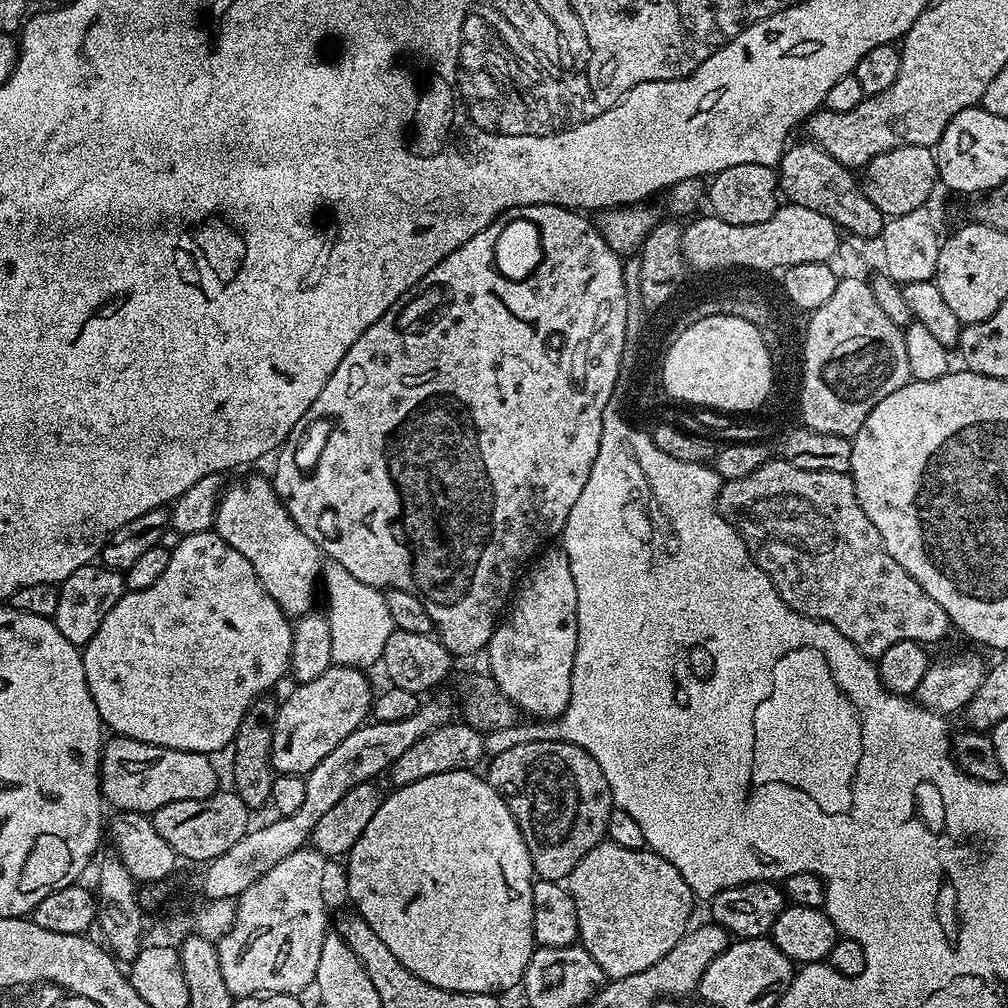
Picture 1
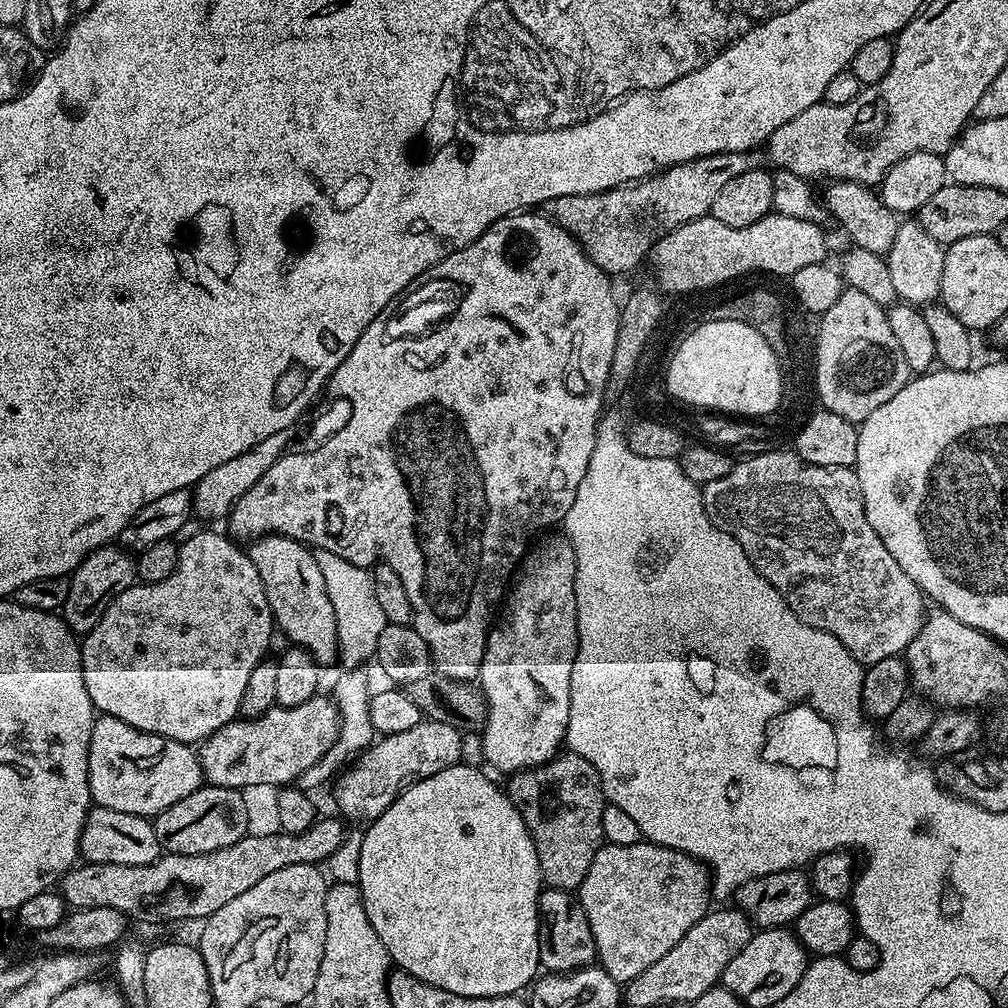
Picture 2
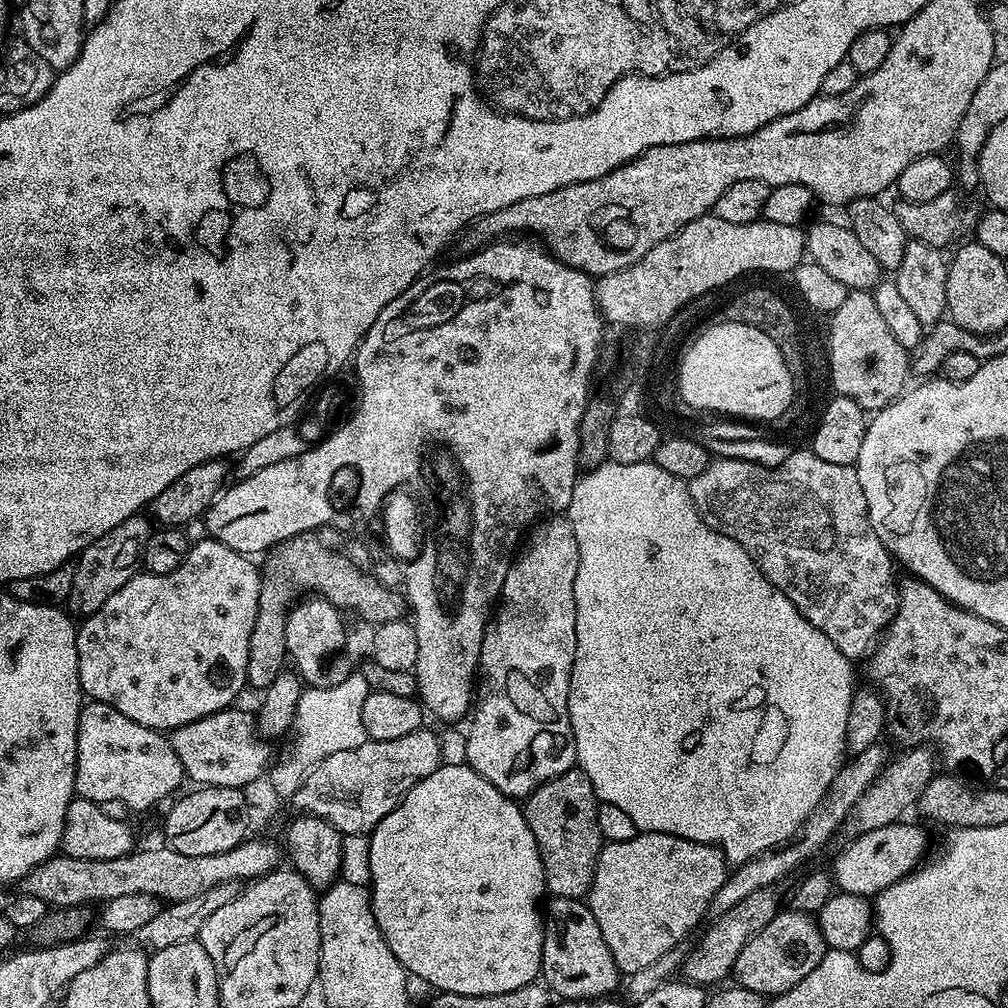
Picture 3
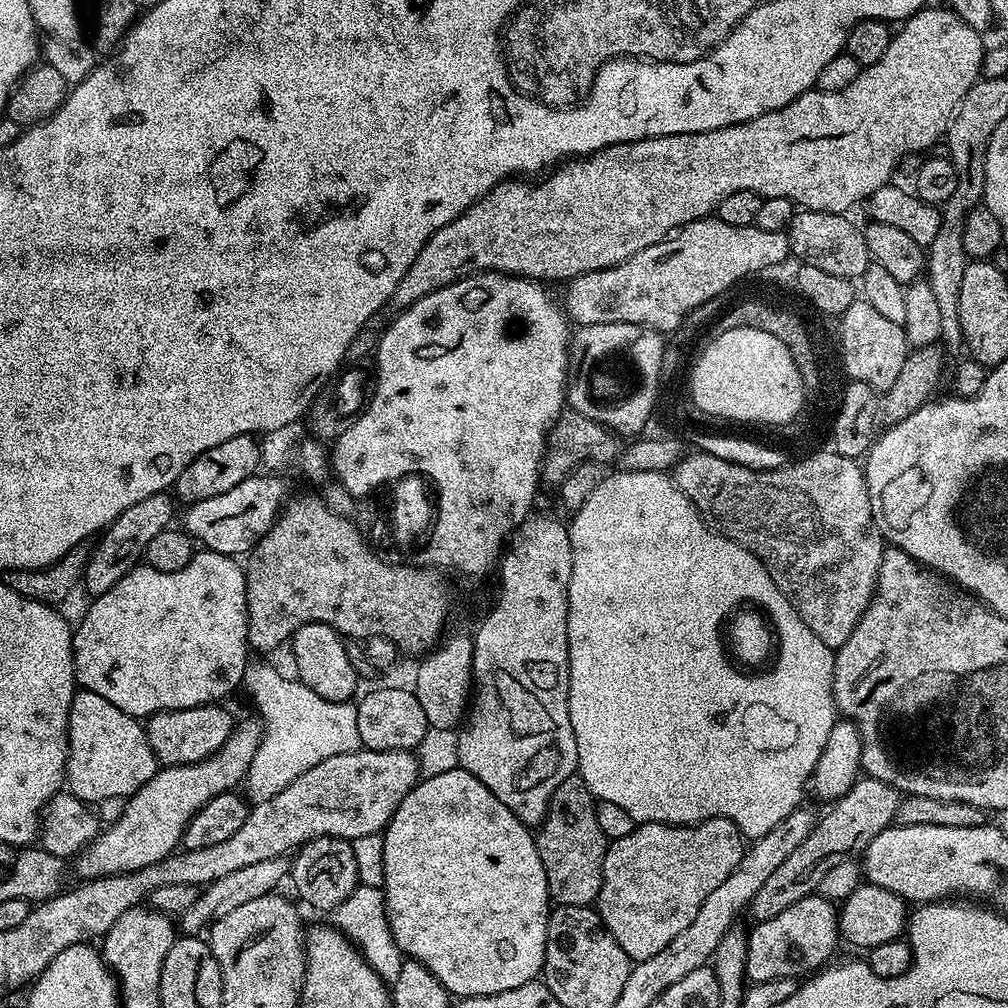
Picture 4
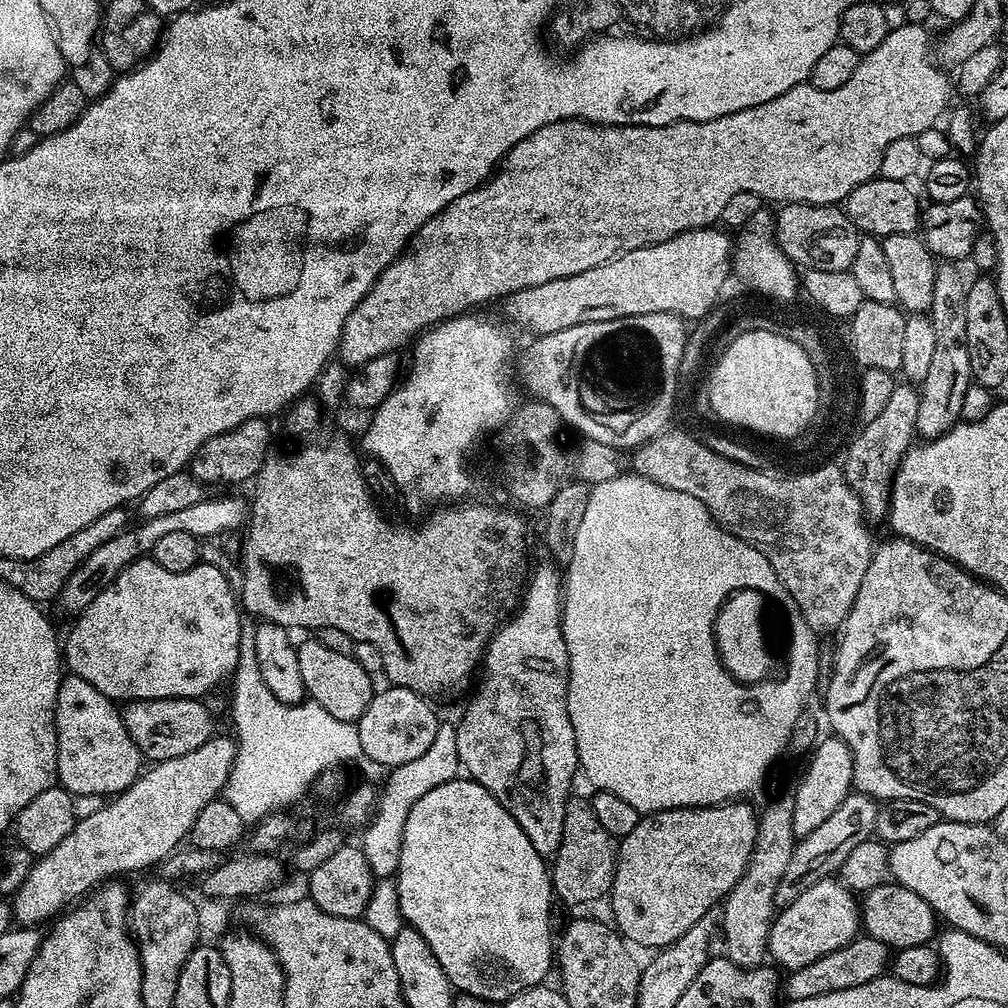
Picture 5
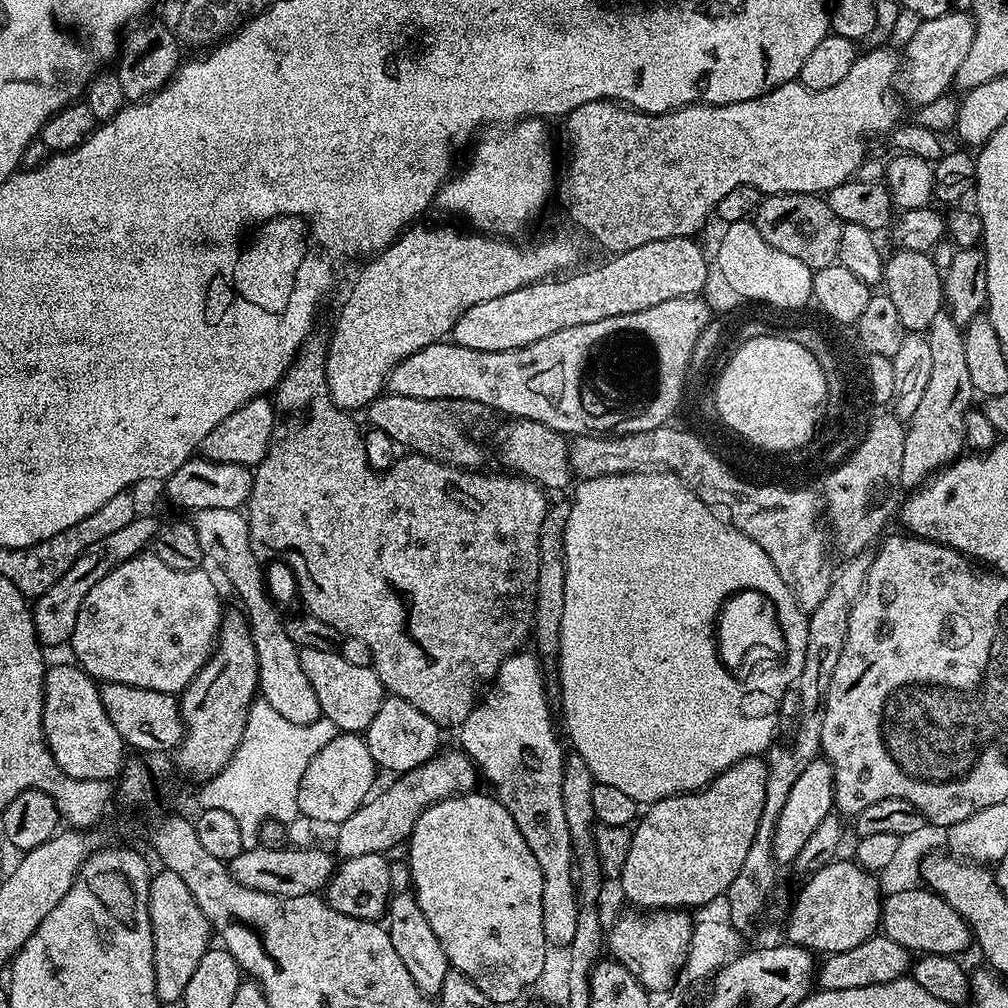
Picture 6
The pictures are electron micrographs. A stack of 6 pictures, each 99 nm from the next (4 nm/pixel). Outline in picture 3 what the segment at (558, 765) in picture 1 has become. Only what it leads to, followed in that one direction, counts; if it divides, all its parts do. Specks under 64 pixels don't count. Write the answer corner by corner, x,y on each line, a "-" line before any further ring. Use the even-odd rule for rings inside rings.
576,766
534,789
523,801
524,817
538,842
542,858
544,886
553,897
579,900
587,897
592,888
602,847
596,821
597,803
590,778
586,778
586,774

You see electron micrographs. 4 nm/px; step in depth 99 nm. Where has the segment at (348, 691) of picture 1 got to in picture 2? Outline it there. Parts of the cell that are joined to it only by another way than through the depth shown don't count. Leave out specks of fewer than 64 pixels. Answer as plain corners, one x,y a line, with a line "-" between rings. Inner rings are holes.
317,694
302,702
302,706
272,708
258,720
231,720
207,736
199,745
198,755
204,779
213,788
249,790
259,784
288,786
320,761
339,737
340,710
335,699
327,700
324,694

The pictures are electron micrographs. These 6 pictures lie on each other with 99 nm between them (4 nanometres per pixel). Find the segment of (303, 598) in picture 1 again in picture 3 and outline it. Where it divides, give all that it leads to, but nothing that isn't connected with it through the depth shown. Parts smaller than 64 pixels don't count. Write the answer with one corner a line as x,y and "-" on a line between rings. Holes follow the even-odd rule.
304,598
293,603
286,618
286,653
296,665
295,671
305,685
314,688
338,686
353,675
354,664
348,661
344,647
348,636
344,633
341,609
323,598

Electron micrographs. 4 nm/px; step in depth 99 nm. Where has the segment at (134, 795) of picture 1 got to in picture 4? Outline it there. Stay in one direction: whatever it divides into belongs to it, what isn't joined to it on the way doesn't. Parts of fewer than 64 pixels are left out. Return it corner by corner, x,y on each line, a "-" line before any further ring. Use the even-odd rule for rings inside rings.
78,690
68,715
68,761
64,767
67,791
79,800
116,800
133,796
158,770
158,761
139,719
106,702
102,694

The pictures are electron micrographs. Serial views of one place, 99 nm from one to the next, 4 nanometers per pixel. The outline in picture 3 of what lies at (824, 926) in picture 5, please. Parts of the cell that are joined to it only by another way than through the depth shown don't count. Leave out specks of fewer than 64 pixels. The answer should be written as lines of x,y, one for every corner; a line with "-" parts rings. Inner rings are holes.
781,910
759,934
754,934
754,938
746,942
742,954
738,954
738,962
734,962
732,976
739,987
754,990
759,996
781,996
802,982
802,978
806,978
806,974
810,974
810,970
822,962
825,951
823,930
815,915

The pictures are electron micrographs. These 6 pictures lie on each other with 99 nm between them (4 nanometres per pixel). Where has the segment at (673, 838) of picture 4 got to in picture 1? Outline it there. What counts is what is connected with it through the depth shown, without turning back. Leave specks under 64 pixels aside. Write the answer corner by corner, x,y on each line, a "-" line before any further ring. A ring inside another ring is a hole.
601,842
594,846
574,866
566,881
568,892
574,898
574,910
578,910
578,940
588,951
590,958
602,966
608,980
626,978
629,974
638,974
638,970
646,970
646,966
654,966
658,958
666,958
670,950
688,931
692,920
692,904
694,897
686,878
666,858
649,852
644,848
626,850
626,846
618,846
611,842

